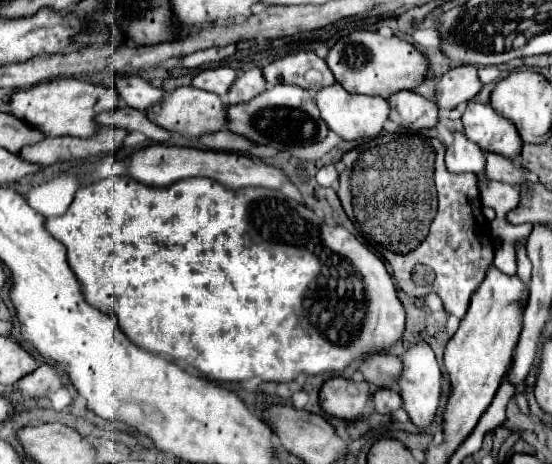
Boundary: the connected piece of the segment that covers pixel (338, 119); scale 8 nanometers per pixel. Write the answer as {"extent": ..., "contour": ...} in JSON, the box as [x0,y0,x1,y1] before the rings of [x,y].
{"extent":[316,83,390,141],"contour":[[[334,83],[322,91],[316,93],[316,105],[320,109],[322,119],[328,123],[328,127],[340,135],[346,141],[358,141],[358,139],[374,139],[384,129],[384,121],[390,115],[388,101],[382,97],[368,97],[368,95],[352,95],[342,85]]]}

